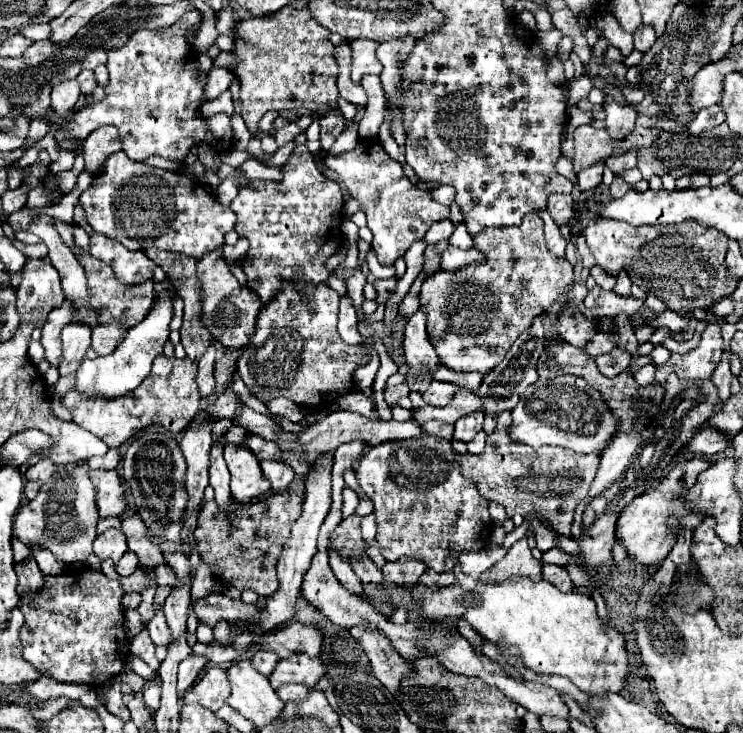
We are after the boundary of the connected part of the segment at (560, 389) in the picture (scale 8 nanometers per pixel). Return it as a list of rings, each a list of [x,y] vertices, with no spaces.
[[[559,376],[559,382],[557,378],[539,378],[525,390],[519,404],[511,410],[511,416],[513,424],[509,436],[531,448],[549,444],[571,448],[579,454],[599,454],[609,444],[611,434],[617,430],[617,418],[605,406],[601,394],[577,376]]]

